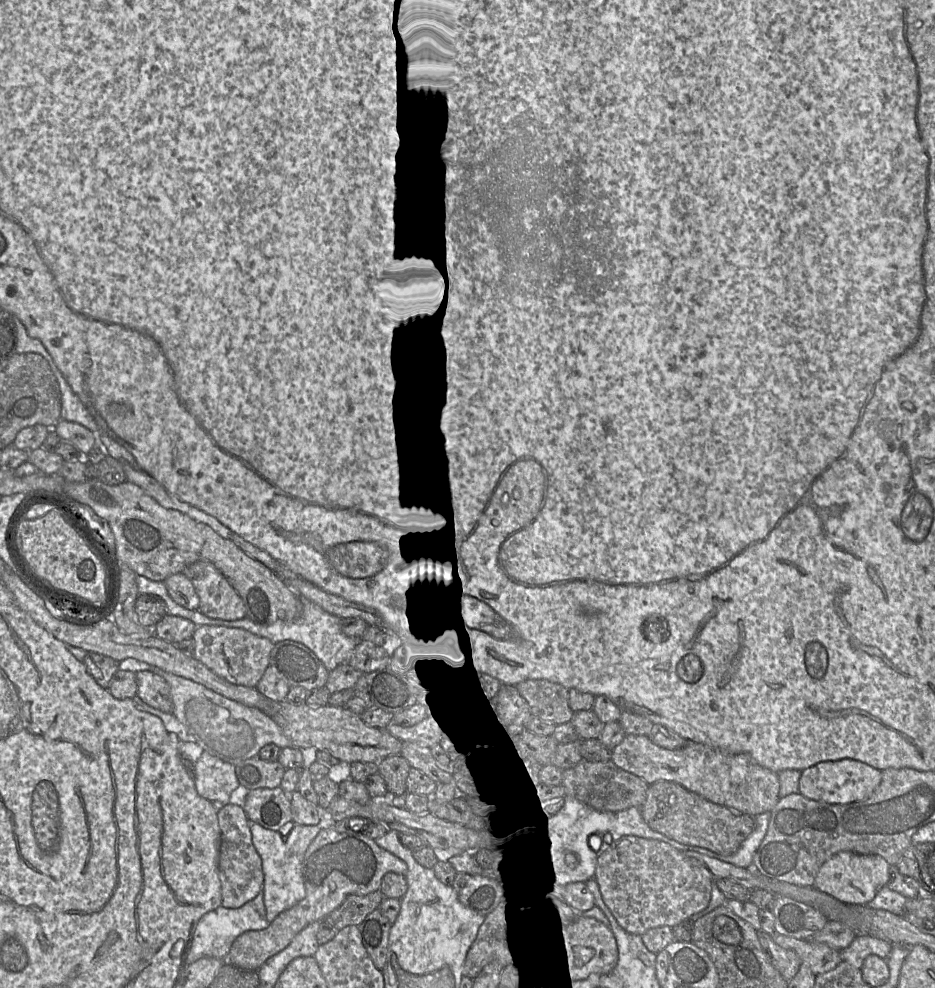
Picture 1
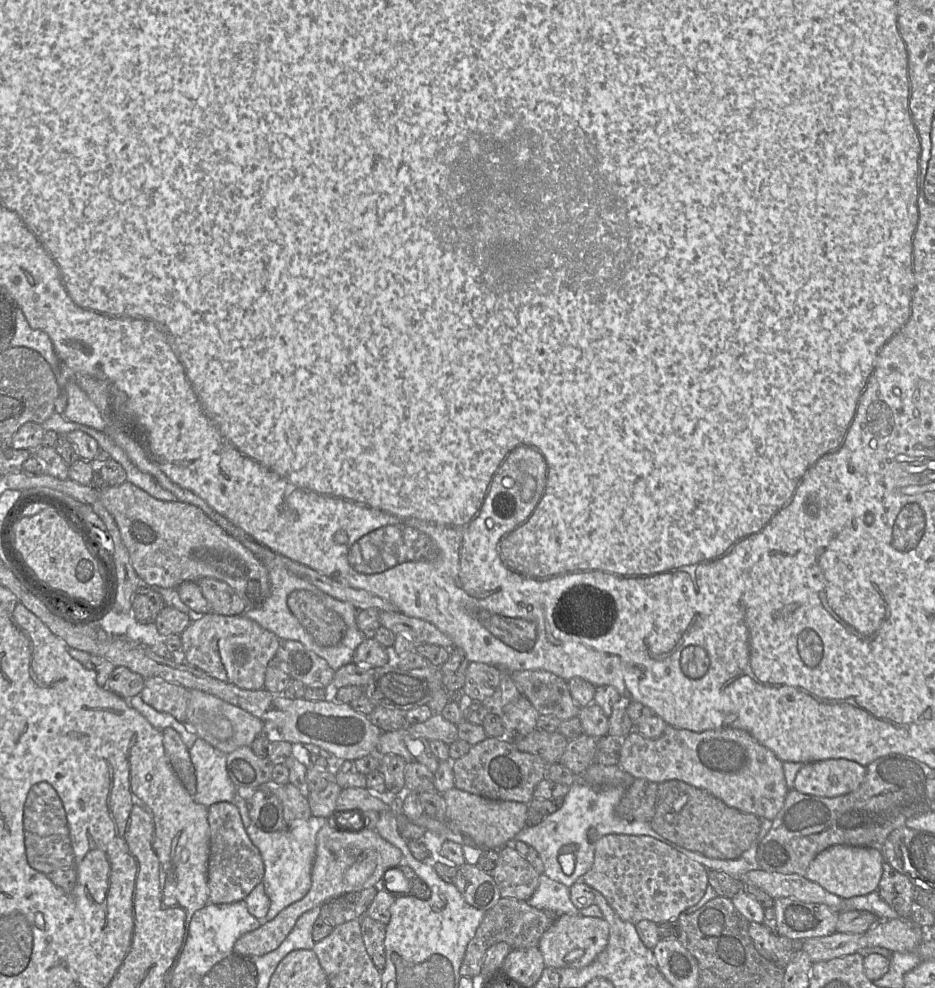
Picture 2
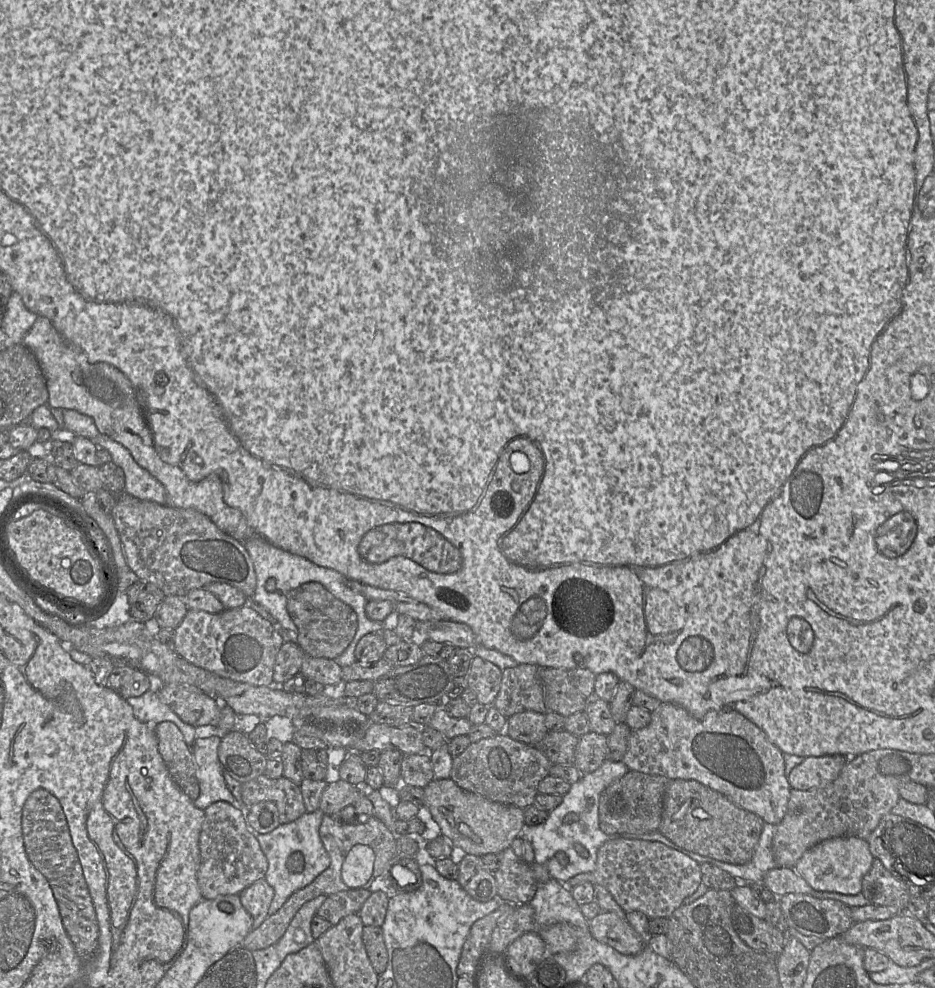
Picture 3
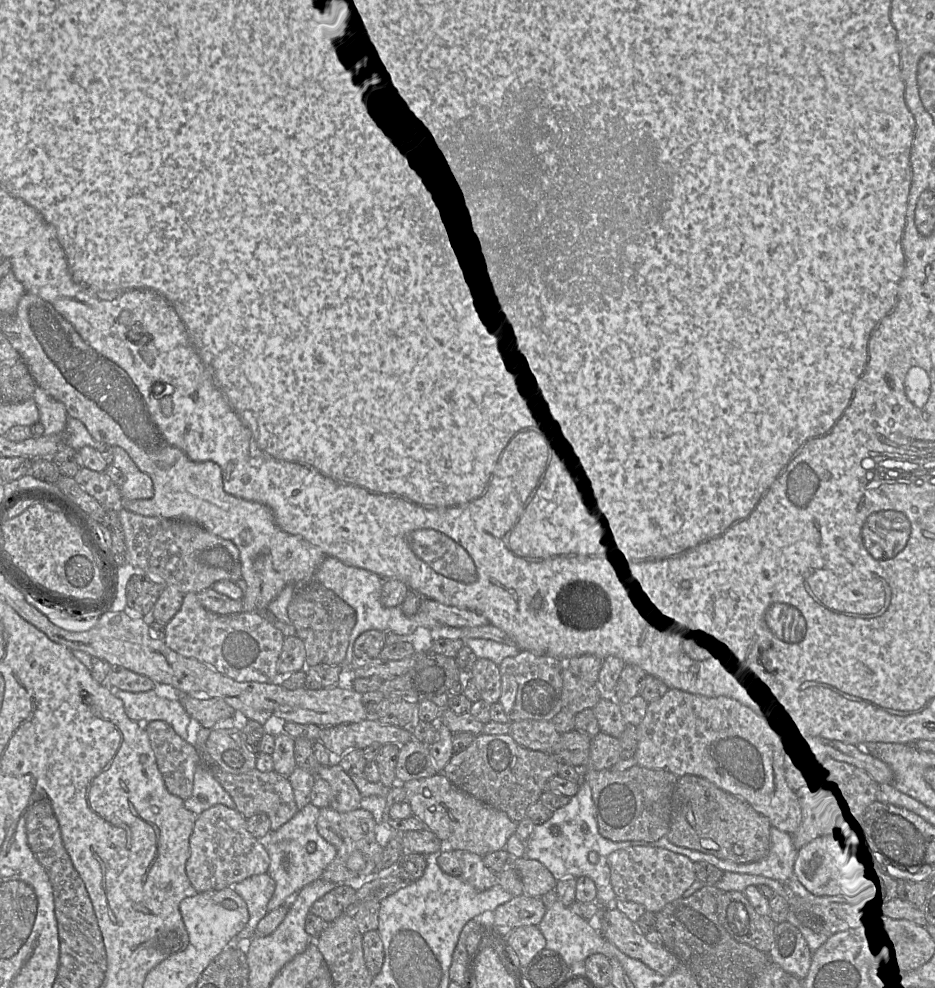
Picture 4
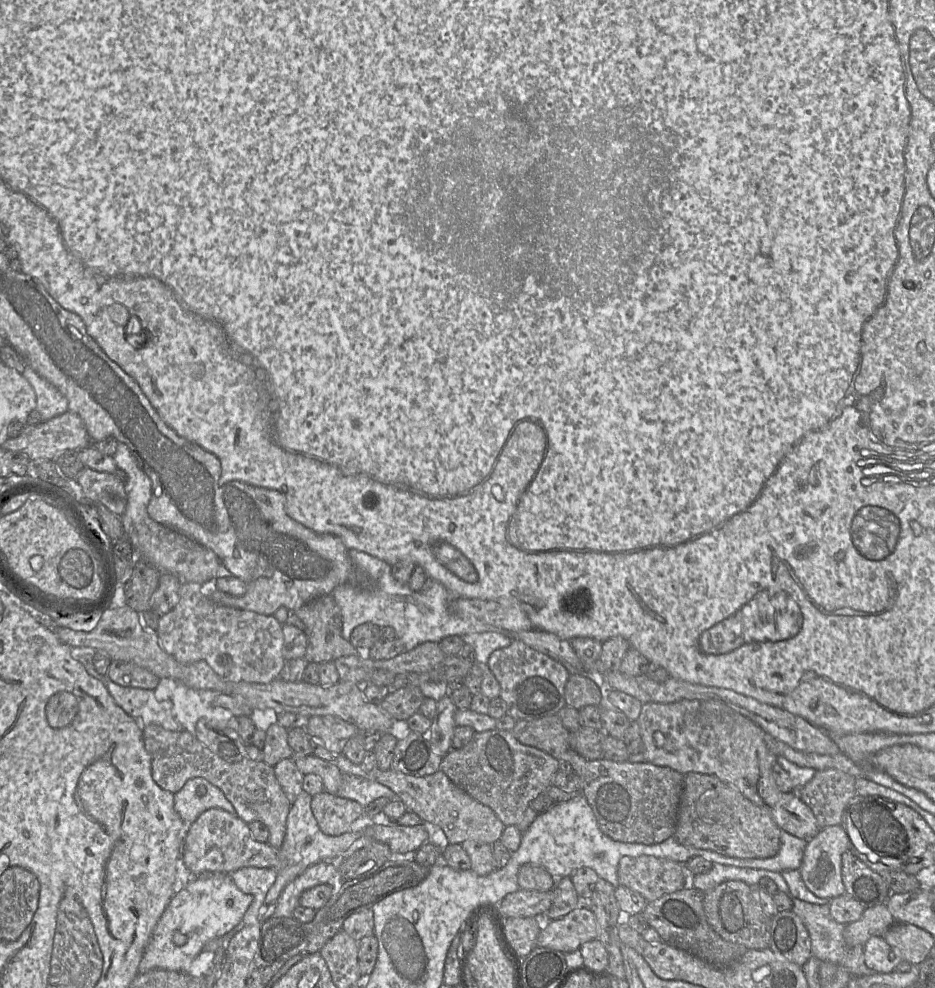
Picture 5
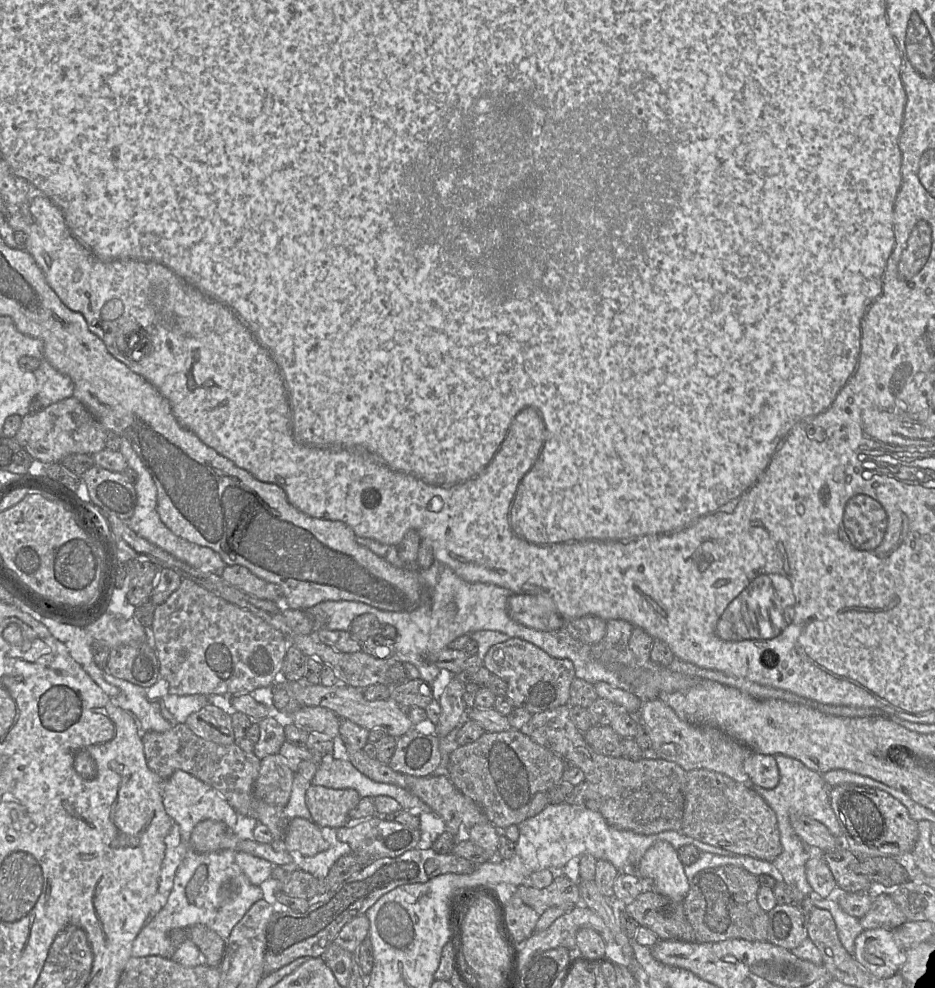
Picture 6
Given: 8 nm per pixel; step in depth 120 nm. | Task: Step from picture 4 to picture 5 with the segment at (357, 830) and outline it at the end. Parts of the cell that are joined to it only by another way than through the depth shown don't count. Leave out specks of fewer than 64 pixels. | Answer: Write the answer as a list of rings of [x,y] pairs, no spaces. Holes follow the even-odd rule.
[[[326,791],[312,796],[311,810],[318,827],[328,836],[339,836],[364,823],[364,807]]]

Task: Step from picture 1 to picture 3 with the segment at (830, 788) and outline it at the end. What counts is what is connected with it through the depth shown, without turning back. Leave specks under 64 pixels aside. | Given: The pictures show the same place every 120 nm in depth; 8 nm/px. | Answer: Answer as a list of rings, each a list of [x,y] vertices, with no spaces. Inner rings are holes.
[[[842,755],[806,757],[787,776],[789,784],[797,790],[824,787],[838,777],[846,761]]]

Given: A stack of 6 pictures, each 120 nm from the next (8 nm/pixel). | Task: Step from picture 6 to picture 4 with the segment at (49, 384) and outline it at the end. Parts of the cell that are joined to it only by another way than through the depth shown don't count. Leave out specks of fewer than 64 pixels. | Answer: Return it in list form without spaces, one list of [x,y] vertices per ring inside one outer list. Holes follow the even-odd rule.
[[[38,386],[34,391],[33,399],[39,410],[39,422],[44,427],[44,435],[64,437],[68,420],[65,406]]]

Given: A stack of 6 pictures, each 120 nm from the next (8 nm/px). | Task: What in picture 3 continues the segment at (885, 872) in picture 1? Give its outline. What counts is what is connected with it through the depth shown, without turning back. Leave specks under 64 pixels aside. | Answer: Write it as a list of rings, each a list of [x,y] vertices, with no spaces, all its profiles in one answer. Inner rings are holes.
[[[857,836],[834,837],[806,851],[794,870],[816,891],[859,894],[863,877],[869,872],[874,859],[866,840]]]

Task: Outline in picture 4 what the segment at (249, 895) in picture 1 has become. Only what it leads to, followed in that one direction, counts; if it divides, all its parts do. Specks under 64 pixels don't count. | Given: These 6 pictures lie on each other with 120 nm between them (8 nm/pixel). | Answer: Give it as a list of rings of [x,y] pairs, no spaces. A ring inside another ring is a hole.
[[[217,804],[196,817],[190,836],[190,856],[186,863],[186,874],[191,885],[198,893],[217,891],[232,887],[235,883],[253,875],[268,872],[270,858],[262,840],[254,837],[246,828],[246,818],[236,809]]]

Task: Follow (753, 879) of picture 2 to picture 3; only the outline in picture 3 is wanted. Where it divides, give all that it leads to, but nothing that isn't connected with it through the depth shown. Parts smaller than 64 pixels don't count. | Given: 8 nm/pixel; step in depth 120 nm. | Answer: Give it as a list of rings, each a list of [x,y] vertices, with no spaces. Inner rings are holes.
[[[773,868],[765,874],[762,882],[777,897],[789,893],[810,896],[816,892],[793,868]]]

